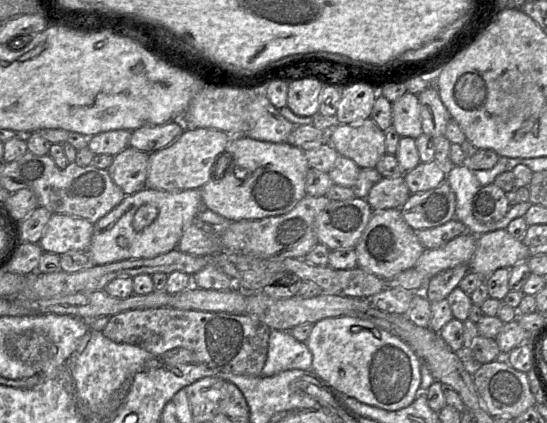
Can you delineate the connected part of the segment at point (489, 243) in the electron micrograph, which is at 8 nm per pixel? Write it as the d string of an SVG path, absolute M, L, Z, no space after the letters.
M498 229L477 236L475 253L469 271L486 277L499 268L512 268L531 256L528 247L511 236L506 229Z

